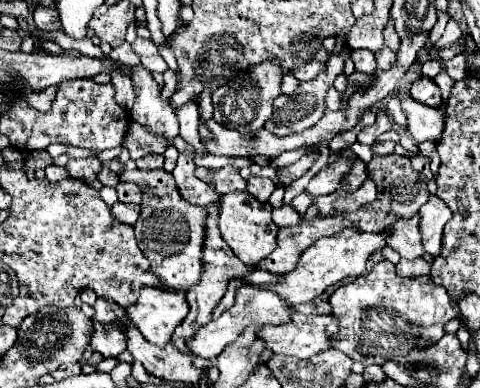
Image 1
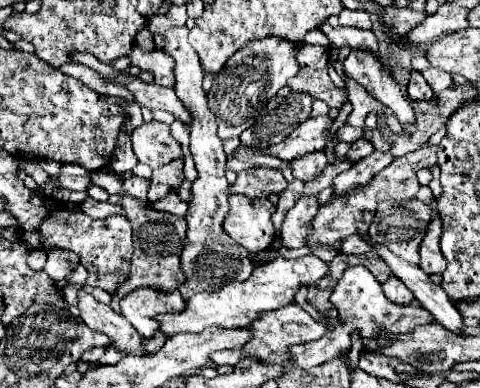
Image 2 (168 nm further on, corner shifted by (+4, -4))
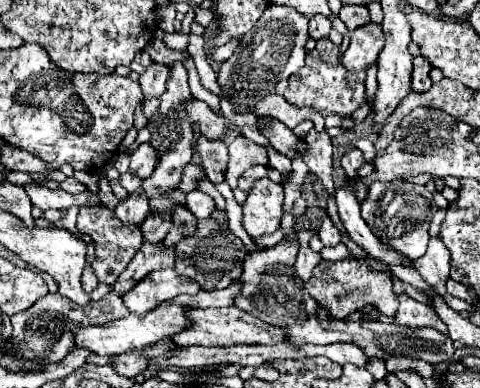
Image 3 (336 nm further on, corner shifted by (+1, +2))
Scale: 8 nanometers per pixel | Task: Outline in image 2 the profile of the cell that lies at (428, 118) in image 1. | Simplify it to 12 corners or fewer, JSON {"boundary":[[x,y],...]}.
{"boundary":[[352,49],[344,73],[390,107],[414,123],[410,99],[376,55]]}

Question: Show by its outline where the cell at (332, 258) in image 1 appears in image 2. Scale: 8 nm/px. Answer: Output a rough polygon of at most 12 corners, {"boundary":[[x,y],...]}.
{"boundary":[[314,255],[276,259],[248,281],[196,293],[158,331],[246,327],[326,273]]}

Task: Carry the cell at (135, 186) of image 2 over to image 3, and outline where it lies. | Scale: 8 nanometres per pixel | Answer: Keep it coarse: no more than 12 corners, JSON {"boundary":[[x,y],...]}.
{"boundary":[[143,191],[129,193],[115,215],[141,225],[149,213]]}

